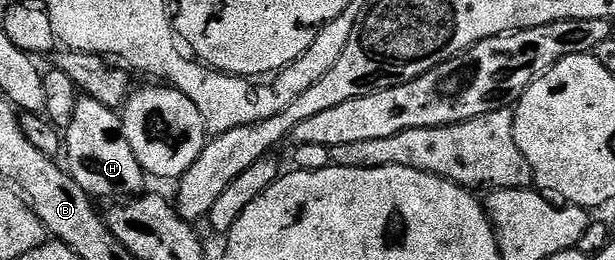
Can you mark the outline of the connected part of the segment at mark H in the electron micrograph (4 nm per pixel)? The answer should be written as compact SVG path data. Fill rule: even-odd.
M82 95L78 99L75 118L71 118L68 128L64 129L63 160L70 178L98 201L133 198L146 191L147 174L139 166L135 150L131 150L131 142L127 142L120 115L90 96Z

